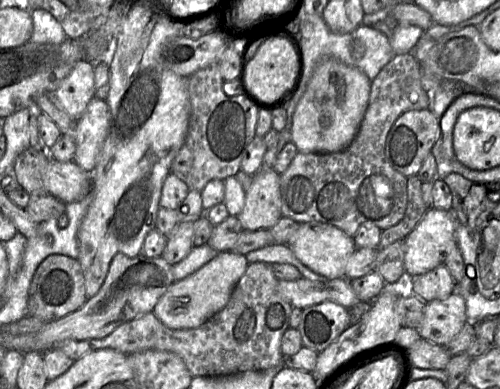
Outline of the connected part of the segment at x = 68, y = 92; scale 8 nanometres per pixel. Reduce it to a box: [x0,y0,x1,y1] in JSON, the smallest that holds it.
[54,58,94,120]

